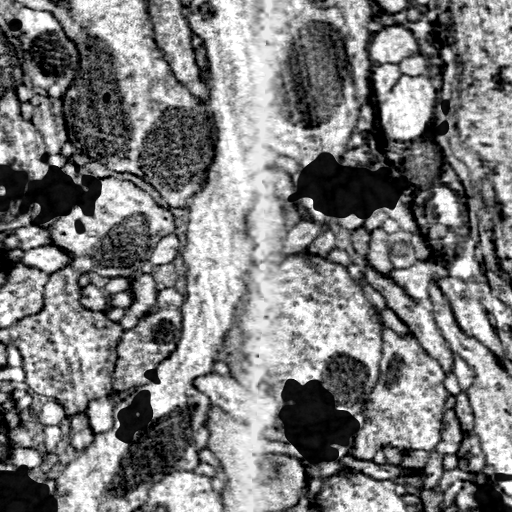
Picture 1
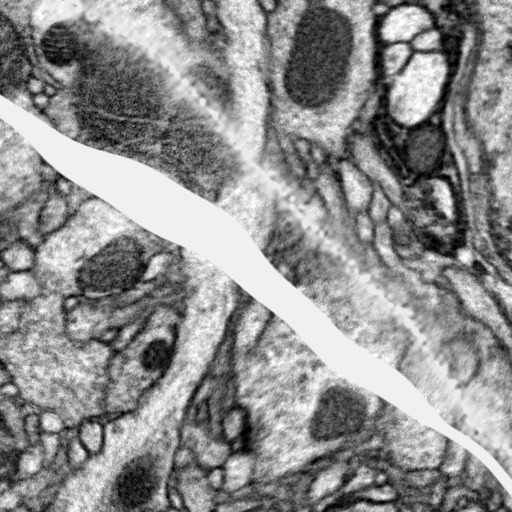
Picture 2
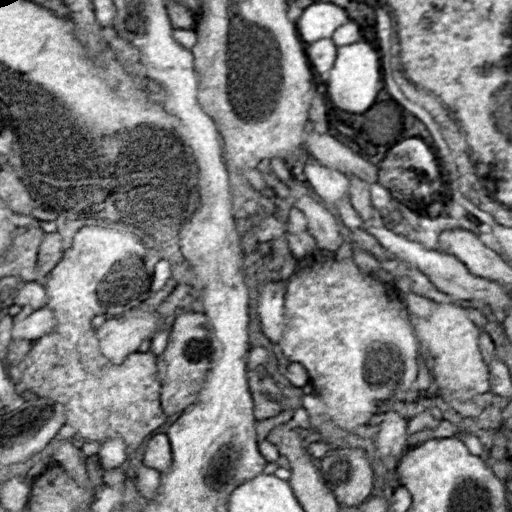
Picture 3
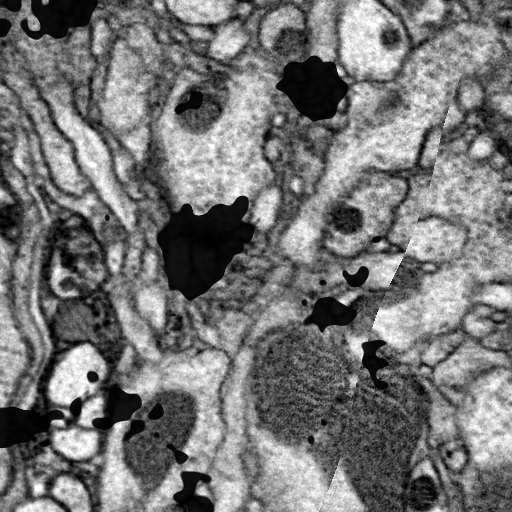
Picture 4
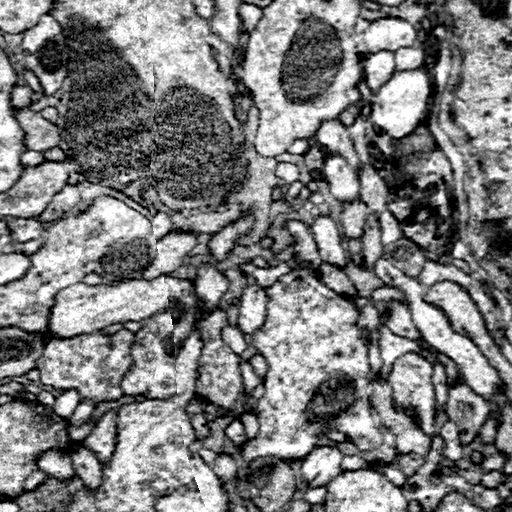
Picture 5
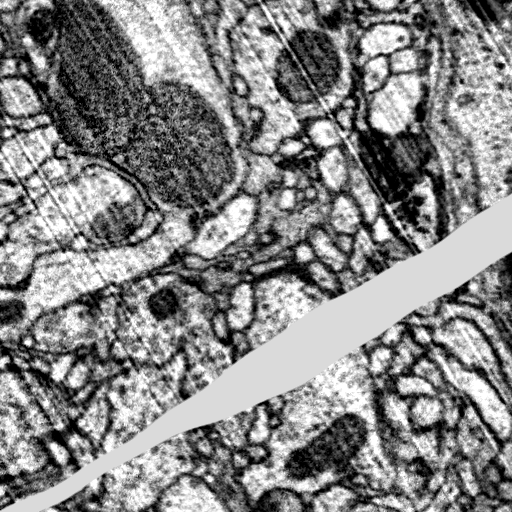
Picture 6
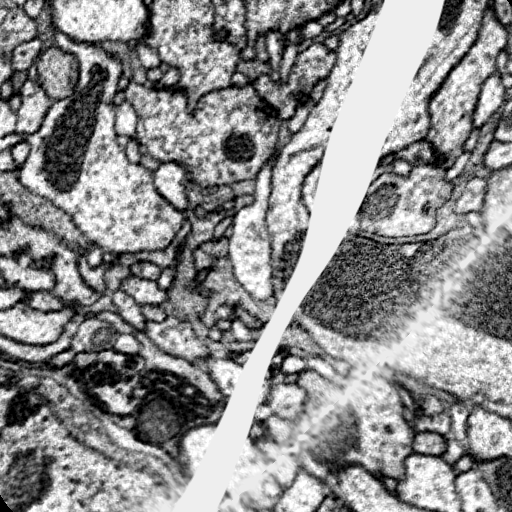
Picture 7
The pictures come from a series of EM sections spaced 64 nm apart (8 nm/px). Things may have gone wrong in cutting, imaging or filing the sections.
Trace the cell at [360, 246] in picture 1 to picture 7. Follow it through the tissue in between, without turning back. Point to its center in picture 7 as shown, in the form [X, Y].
[175, 337]

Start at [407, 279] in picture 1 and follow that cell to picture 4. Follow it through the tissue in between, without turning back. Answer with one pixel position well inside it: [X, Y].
[84, 206]

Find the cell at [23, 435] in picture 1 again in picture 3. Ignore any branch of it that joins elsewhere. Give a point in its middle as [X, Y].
[67, 456]

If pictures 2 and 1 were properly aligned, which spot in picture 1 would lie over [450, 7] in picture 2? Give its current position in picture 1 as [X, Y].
[433, 34]

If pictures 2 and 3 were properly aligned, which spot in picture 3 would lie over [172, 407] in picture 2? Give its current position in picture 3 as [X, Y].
[232, 379]

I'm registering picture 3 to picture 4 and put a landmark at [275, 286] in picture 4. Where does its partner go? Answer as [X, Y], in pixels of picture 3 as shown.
[228, 256]

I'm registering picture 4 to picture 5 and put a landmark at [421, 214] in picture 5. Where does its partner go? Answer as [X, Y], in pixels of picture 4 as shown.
[80, 263]

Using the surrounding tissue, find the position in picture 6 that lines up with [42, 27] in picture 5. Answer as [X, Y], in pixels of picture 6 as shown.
[33, 0]

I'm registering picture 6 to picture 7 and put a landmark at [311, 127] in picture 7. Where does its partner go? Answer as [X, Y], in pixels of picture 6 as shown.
[100, 279]

